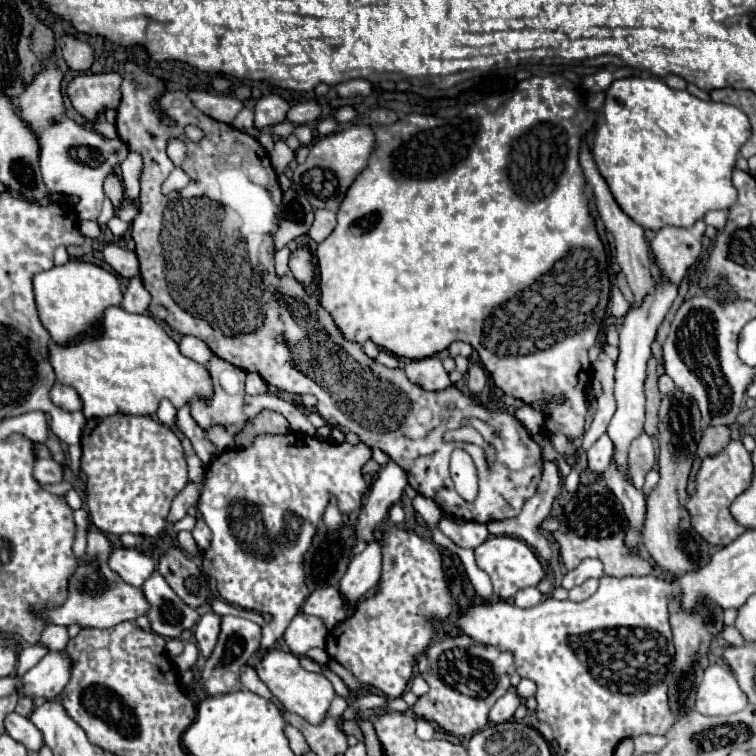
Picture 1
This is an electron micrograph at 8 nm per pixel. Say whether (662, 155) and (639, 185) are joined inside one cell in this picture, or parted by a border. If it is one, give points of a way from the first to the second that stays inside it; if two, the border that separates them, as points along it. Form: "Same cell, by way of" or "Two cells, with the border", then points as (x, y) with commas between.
Same cell, by way of (666, 183)

